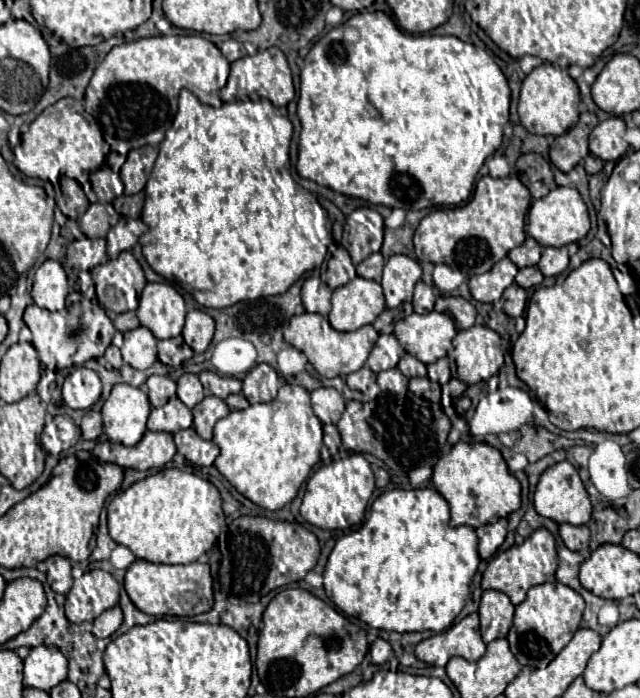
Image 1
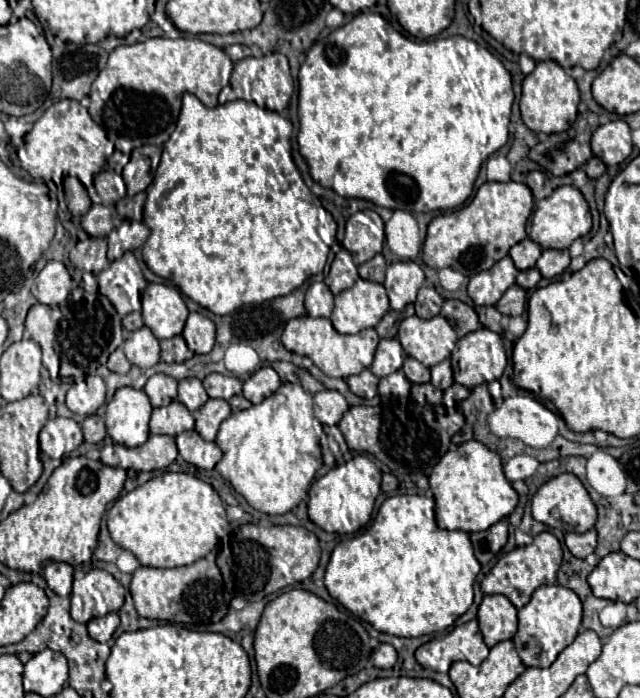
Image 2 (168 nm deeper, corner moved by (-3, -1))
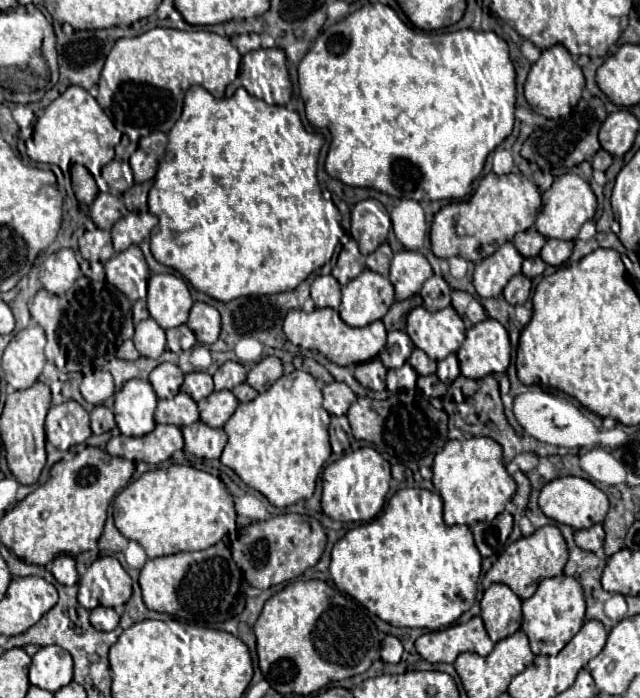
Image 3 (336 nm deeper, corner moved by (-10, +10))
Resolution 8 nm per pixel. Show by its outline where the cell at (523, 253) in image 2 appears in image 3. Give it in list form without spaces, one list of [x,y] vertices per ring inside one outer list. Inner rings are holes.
[[[530,227],[528,231],[524,233],[518,233],[514,239],[512,239],[514,247],[520,251],[522,257],[536,257],[540,253],[540,249],[544,247],[546,243],[546,237],[540,235],[536,231],[536,227]]]

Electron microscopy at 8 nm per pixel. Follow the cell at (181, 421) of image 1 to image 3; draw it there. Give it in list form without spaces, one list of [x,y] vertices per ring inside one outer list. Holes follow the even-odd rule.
[[[180,391],[176,397],[168,397],[168,399],[158,397],[155,421],[158,424],[169,423],[176,427],[192,425],[194,421],[198,421],[196,401],[192,401],[192,397],[188,397],[188,393],[184,393],[184,391]]]

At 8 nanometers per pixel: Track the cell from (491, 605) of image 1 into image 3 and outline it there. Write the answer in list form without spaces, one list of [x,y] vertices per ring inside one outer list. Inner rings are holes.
[[[494,583],[484,591],[480,601],[482,619],[490,639],[496,643],[512,633],[516,633],[522,625],[522,609],[520,597],[502,583]]]

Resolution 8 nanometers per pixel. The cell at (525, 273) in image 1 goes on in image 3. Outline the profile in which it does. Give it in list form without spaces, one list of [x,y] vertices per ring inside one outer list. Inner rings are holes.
[[[530,257],[530,259],[524,259],[524,263],[522,263],[522,273],[530,279],[540,275],[544,269],[546,269],[546,263],[540,257]]]

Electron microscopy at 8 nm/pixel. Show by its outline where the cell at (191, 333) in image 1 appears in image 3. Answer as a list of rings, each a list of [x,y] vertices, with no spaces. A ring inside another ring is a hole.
[[[194,303],[186,325],[194,331],[198,343],[212,345],[220,335],[220,313],[208,303]]]

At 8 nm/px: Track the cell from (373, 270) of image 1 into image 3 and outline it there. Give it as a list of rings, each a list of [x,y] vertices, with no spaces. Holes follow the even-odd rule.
[[[384,243],[374,253],[370,253],[366,257],[366,267],[370,271],[376,271],[376,273],[380,273],[380,275],[386,277],[388,269],[390,269],[390,261],[392,261],[392,249],[390,249],[388,243]]]

